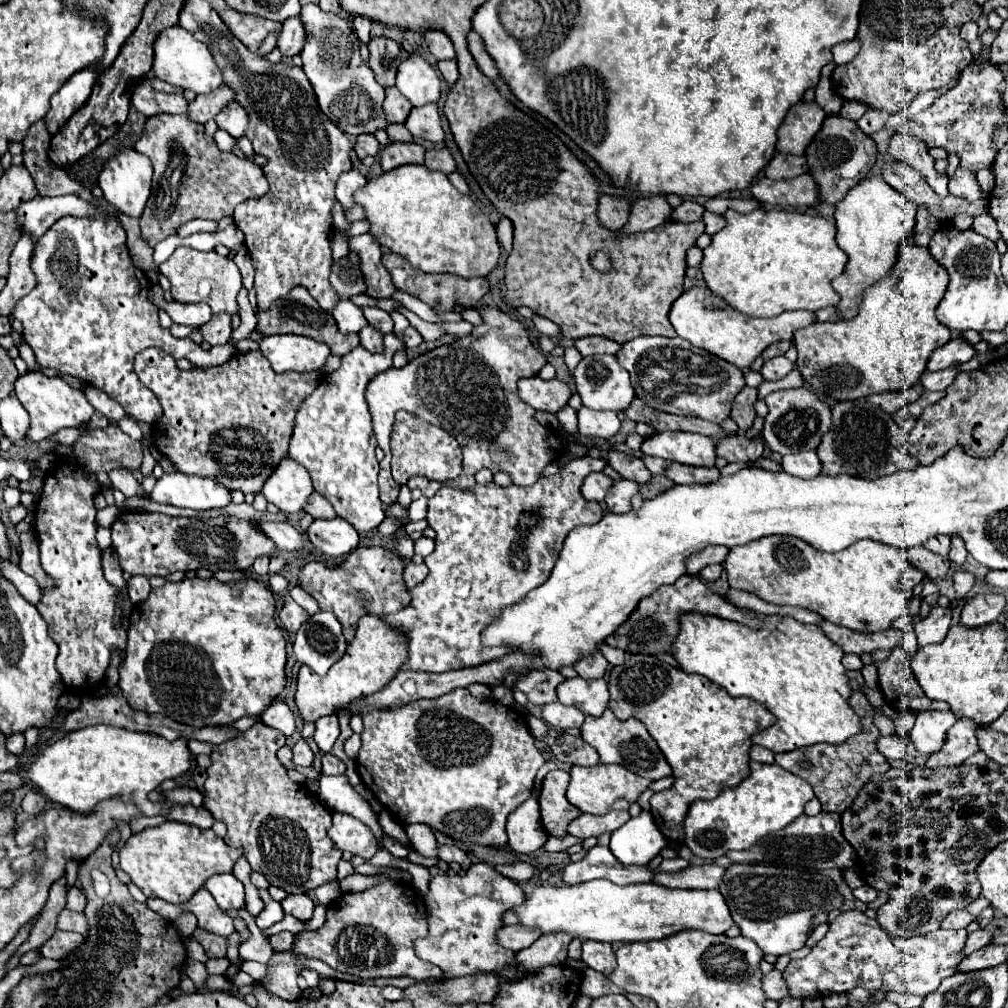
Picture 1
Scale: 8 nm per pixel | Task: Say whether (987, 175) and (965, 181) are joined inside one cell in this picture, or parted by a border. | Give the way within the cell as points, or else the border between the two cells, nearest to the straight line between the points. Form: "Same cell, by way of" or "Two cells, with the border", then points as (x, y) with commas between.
Two cells, with the border (975, 173), (977, 182), (979, 183), (982, 192), (982, 199)

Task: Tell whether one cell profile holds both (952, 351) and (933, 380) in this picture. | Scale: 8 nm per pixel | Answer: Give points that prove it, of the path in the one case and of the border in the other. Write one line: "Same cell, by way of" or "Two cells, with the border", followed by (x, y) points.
Two cells, with the border (926, 371), (938, 372), (952, 367), (958, 367)

